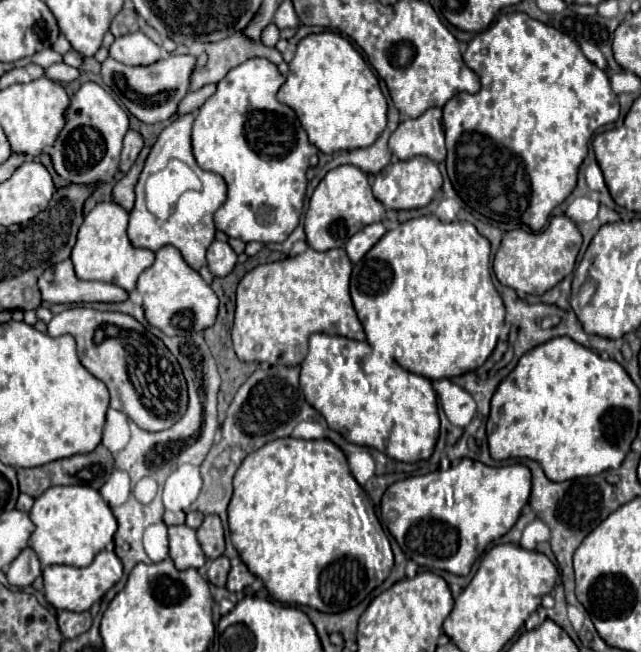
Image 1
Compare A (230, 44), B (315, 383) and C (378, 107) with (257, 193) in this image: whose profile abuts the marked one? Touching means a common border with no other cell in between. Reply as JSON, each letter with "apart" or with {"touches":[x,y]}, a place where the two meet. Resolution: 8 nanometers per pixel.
{"A":{"touches":[247,60]},"B":"apart","C":{"touches":[295,114]}}

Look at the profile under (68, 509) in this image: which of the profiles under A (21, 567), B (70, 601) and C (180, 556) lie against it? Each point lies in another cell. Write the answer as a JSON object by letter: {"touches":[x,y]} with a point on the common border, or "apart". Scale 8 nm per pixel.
{"A":{"touches":[36,555]},"B":{"touches":[74,566]},"C":"apart"}

